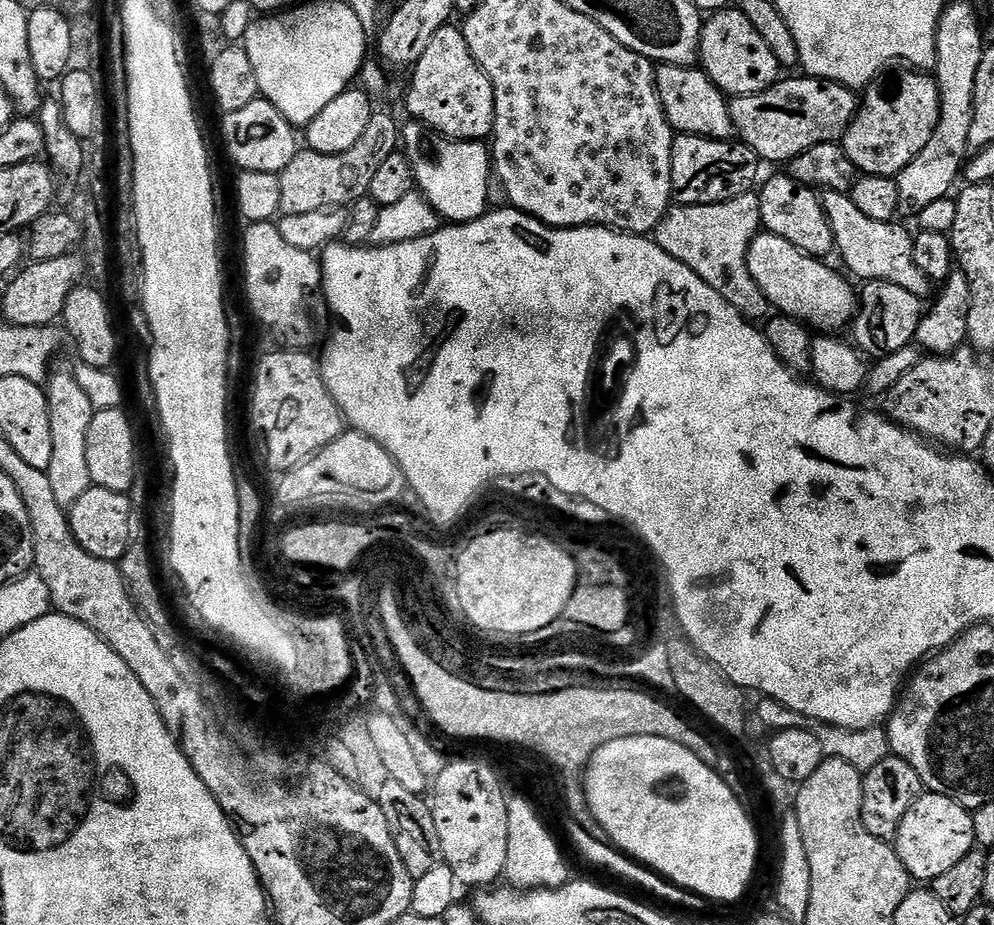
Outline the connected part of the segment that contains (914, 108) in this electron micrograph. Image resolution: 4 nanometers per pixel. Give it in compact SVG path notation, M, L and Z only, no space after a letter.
M904 70L897 76L881 75L868 85L862 96L856 117L844 131L842 143L850 162L854 162L857 173L865 176L899 176L900 171L907 166L930 142L934 130L940 121L940 87L931 75L920 70Z

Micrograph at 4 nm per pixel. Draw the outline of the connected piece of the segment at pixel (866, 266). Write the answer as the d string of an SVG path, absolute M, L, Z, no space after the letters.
M825 191L822 203L832 227L835 251L840 251L845 266L849 268L847 271L857 281L890 282L894 286L902 286L902 290L910 290L910 294L927 297L930 281L922 274L922 270L918 270L918 262L914 262L914 236L911 231L908 233L906 229L899 228L896 222L874 222L874 218L866 218L866 214L862 214L862 210L858 210L852 201L851 195L842 192Z

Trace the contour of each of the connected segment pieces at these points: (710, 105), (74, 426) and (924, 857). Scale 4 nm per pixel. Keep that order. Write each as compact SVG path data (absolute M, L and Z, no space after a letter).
M660 64L656 68L656 89L673 133L705 136L708 140L732 140L736 136L729 101L699 67Z
M53 371L46 381L48 409L50 410L50 442L54 442L47 473L50 478L50 486L54 489L54 498L58 498L58 502L66 510L71 509L72 504L78 502L78 498L82 498L82 494L86 494L88 488L93 487L90 469L86 467L86 430L90 430L94 409L79 379L73 373L72 376L68 372Z
M925 791L916 799L914 806L910 806L906 818L900 823L894 847L908 867L908 875L913 881L936 880L938 874L946 874L946 870L951 870L958 862L962 862L962 858L966 858L966 854L977 847L972 812L957 800L951 800L937 792Z

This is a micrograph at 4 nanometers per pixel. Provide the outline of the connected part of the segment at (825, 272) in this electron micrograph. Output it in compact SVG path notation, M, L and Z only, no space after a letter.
M767 230L761 231L752 239L752 245L748 251L750 274L754 274L754 282L758 282L769 305L777 313L791 316L809 329L820 328L816 330L828 334L833 330L840 330L836 328L847 329L853 323L858 311L858 292L857 289L852 289L853 281L847 275L839 276L830 265L824 263L828 262L812 256L809 252L803 252L798 246L794 246L794 242Z

